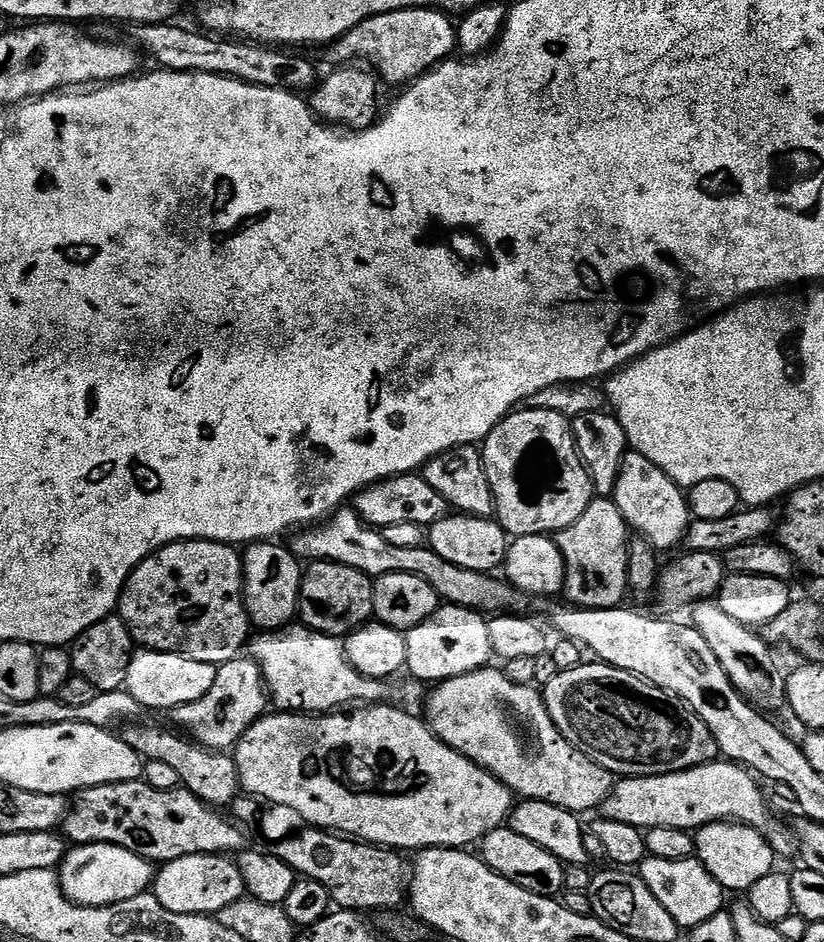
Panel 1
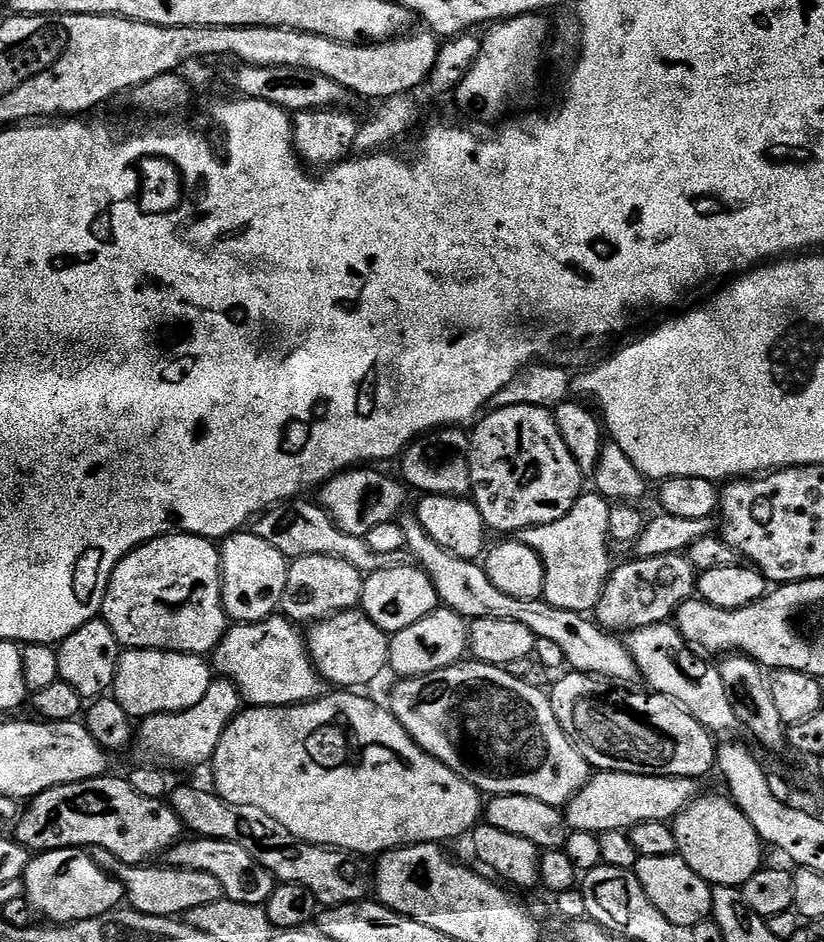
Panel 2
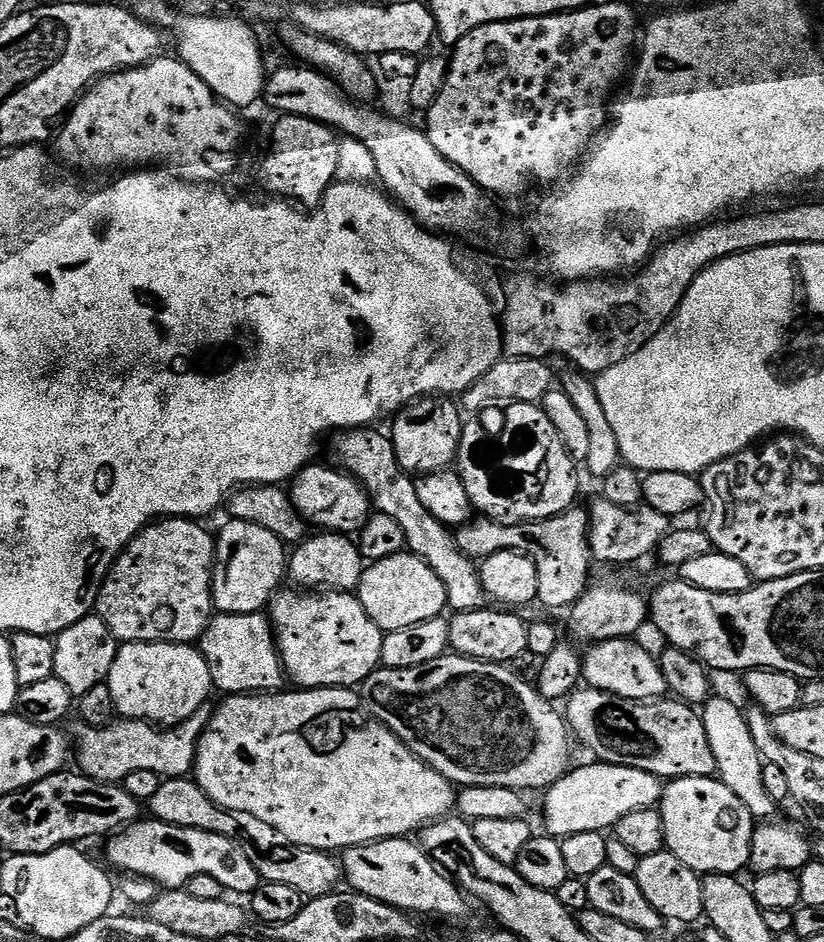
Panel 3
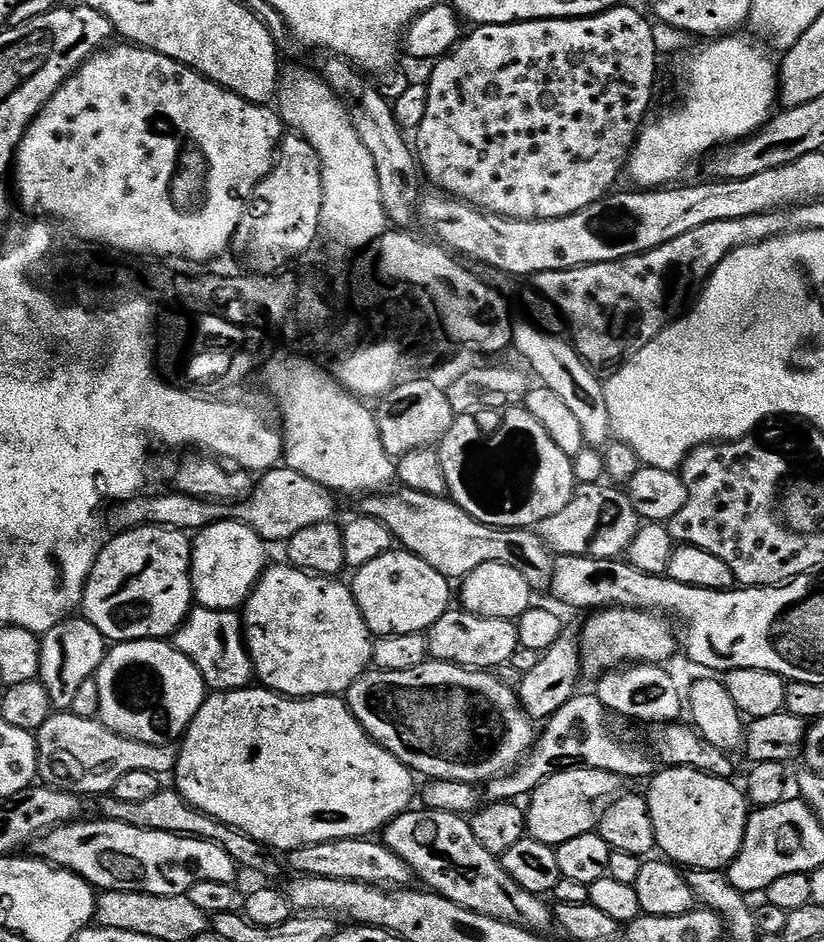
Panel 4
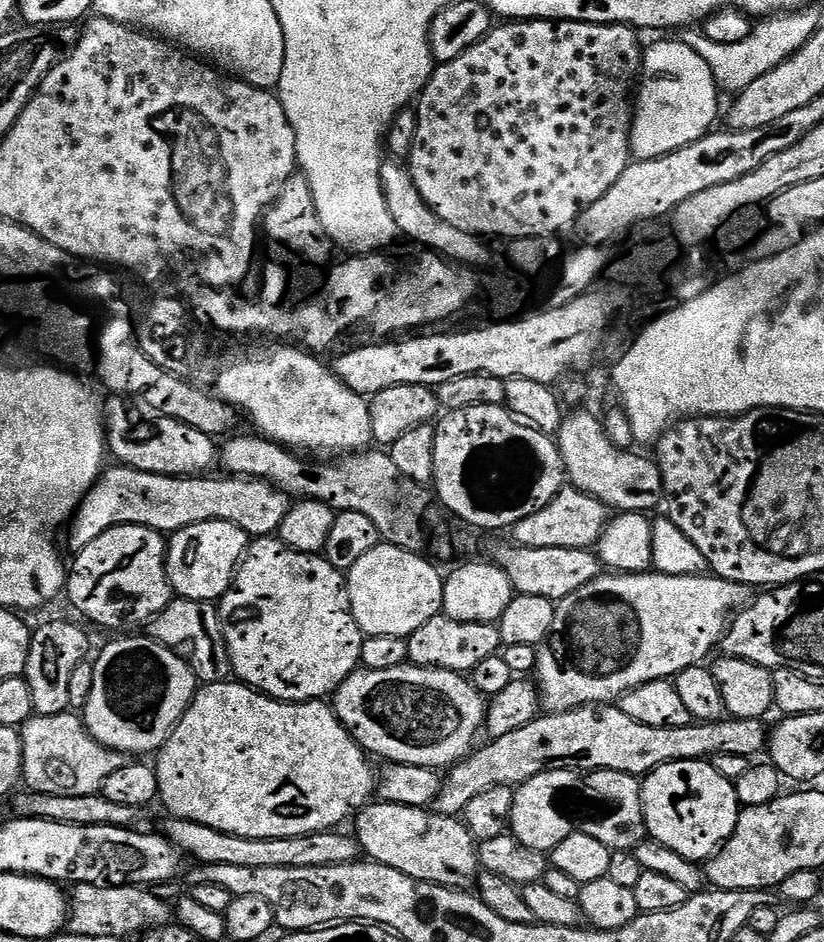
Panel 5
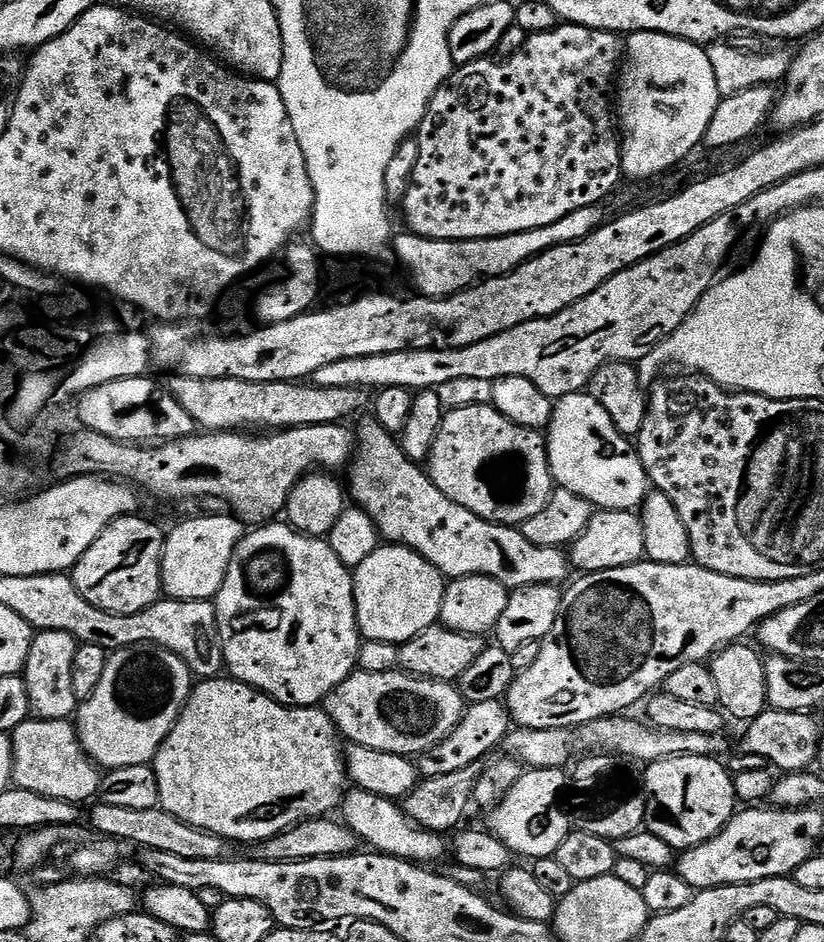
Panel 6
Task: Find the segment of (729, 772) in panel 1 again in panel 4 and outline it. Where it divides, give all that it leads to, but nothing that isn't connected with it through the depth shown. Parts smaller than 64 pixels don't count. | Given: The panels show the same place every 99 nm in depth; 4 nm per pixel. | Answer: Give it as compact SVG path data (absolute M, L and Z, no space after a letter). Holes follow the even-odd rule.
M564 768L546 778L532 792L530 803L526 808L526 832L529 837L543 844L553 846L570 842L578 834L597 831L598 812L596 803L599 800L617 797L620 793L621 777L606 770L593 768Z

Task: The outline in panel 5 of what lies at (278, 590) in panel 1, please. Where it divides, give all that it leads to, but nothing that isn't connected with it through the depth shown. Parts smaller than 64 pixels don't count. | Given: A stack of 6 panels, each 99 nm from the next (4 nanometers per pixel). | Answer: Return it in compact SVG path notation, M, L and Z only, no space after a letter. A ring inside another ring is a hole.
M198 522L194 526L186 526L182 530L171 533L168 545L168 581L172 584L173 593L186 600L219 601L228 593L236 570L247 552L250 538L234 522Z

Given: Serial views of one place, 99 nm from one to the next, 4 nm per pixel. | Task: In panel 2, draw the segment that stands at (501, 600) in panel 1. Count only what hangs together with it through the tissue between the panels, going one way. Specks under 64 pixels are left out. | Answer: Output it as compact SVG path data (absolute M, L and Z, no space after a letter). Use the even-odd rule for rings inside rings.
M297 498L286 500L282 504L275 504L267 512L255 517L250 531L258 538L270 542L270 546L274 546L274 550L287 556L289 561L322 554L330 558L342 558L346 562L350 562L350 566L354 566L354 570L358 570L361 574L367 574L378 570L403 568L410 560L407 551L378 554L378 550L370 550L365 537L346 534L346 530L338 527L330 518L330 514L326 514L326 510L320 507L319 503L312 501L311 504L308 498Z

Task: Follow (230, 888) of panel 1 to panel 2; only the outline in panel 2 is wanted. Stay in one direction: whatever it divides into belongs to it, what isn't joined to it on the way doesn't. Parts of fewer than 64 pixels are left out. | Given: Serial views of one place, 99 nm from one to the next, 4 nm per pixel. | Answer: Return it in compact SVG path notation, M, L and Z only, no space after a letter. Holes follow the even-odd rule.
M105 848L91 849L92 857L103 868L109 872L118 873L122 883L124 883L124 894L127 903L135 911L145 912L151 916L170 916L173 918L183 917L195 907L209 905L210 902L218 902L224 898L224 887L214 874L206 874L202 870L190 870L189 868L148 868L152 866L124 866L120 859L110 850Z

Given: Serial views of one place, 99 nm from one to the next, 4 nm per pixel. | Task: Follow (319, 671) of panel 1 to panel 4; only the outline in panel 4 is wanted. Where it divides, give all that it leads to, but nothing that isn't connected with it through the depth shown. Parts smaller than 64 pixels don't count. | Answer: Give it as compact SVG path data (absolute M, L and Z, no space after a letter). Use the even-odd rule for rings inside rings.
M193 607L184 620L184 625L176 631L174 646L204 676L204 683L212 692L233 692L247 688L253 683L254 669L252 656L242 631L242 620L235 611L219 612L209 608Z

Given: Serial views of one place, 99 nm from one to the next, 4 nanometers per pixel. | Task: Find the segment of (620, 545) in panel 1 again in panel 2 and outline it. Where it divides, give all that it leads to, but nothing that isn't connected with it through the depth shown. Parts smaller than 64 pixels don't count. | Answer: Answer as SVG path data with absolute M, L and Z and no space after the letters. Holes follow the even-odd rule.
M595 490L585 491L558 522L530 526L518 538L538 554L544 563L543 599L550 606L571 612L591 613L602 598L608 577L614 569L610 545L612 504Z

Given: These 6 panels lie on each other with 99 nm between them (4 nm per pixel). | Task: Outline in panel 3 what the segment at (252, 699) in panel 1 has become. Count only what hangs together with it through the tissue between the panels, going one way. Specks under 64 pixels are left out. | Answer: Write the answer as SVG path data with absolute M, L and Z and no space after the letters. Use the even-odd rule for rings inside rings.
M205 706L199 708L188 720L183 720L175 726L157 727L147 720L117 719L105 728L91 728L89 724L81 723L80 729L74 736L74 760L77 760L79 771L91 780L97 780L103 784L120 784L130 774L137 770L154 770L162 778L173 776L188 776L196 766L196 751L200 746L200 740L208 729L208 723L212 721L213 709Z

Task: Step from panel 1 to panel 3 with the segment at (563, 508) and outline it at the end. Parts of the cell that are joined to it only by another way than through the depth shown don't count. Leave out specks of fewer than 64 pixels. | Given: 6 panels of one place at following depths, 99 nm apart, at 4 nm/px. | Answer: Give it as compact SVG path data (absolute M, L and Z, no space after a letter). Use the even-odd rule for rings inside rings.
M513 403L513 404L512 404L512 405L511 405L511 408L510 408L510 411L512 411L512 413L510 413L510 414L509 414L509 416L508 416L508 421L506 421L506 422L505 422L505 424L504 424L504 428L505 428L505 430L506 430L506 431L508 431L508 432L504 432L504 433L502 433L502 434L501 434L501 436L500 436L500 448L501 448L501 450L502 450L502 451L504 451L504 452L508 452L508 451L510 451L510 450L511 450L511 448L512 448L512 464L511 464L511 462L510 462L510 461L508 461L508 460L500 460L500 448L499 448L499 446L498 446L498 445L496 445L496 444L495 444L495 442L494 442L494 441L492 441L492 440L488 440L488 436L487 436L487 434L486 434L486 433L484 433L484 428L483 428L483 426L482 426L482 425L480 425L480 424L468 424L468 423L465 423L465 424L464 424L464 425L463 425L463 427L461 427L461 429L460 429L460 445L459 445L459 446L458 446L458 450L457 450L457 451L456 451L456 458L455 458L455 461L454 461L454 468L455 468L455 471L457 471L457 472L459 472L459 474L460 474L460 477L461 477L461 478L462 478L462 482L463 482L463 483L464 483L464 485L465 485L465 486L466 486L466 494L470 494L470 502L471 502L471 503L472 503L472 506L473 506L473 509L475 509L475 511L476 511L476 512L477 512L477 513L480 513L480 514L483 514L483 515L484 515L484 516L485 516L485 517L487 517L487 519L489 519L489 520L496 520L496 521L498 521L498 522L499 522L499 524L527 524L527 523L528 523L528 521L530 521L530 520L549 520L549 518L551 518L551 516L561 516L561 514L563 514L563 512L565 512L565 510L566 510L566 509L567 509L567 508L571 508L571 507L573 507L573 505L575 505L575 504L576 504L576 503L577 503L577 500L576 500L576 468L578 468L578 464L577 464L577 461L575 461L575 460L573 460L573 458L572 458L572 455L571 455L571 454L570 454L570 453L569 453L569 452L568 452L568 447L567 447L567 446L566 446L566 445L564 445L564 442L563 442L563 440L561 440L561 438L560 438L560 435L559 435L559 434L558 434L558 430L554 430L554 426L553 426L553 425L552 425L552 423L551 423L551 422L550 422L550 418L546 418L546 414L545 414L545 413L544 413L544 409L543 409L543 407L541 407L541 405L540 405L540 404L518 404L518 403Z

